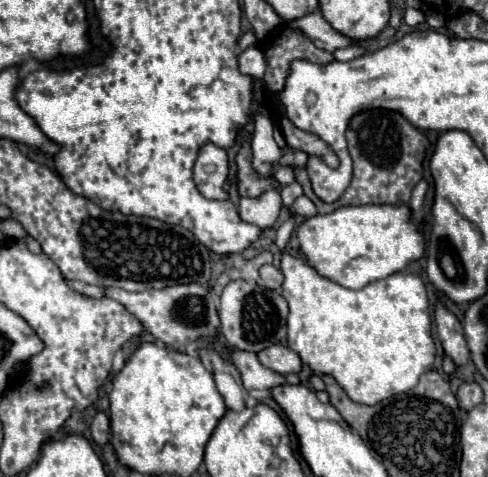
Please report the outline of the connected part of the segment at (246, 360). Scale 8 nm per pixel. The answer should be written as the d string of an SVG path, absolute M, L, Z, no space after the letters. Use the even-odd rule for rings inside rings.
M232 348L228 352L228 362L232 362L240 370L244 388L262 388L262 390L268 390L272 386L278 386L278 384L286 382L280 374L264 368L256 360L254 352L244 352L244 350Z

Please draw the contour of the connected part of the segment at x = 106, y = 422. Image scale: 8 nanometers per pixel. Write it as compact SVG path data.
M98 412L92 420L92 426L90 426L90 434L94 438L96 444L104 446L108 442L108 436L110 436L110 418L104 414L104 412Z

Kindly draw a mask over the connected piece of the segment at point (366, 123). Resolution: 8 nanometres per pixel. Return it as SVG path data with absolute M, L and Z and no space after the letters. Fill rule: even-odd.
M372 110L360 112L352 118L346 130L348 150L354 162L354 176L338 202L326 204L322 202L314 190L312 182L304 168L296 168L296 180L302 184L304 194L316 204L320 214L328 214L340 206L364 206L364 204L408 204L412 188L422 180L422 160L424 160L424 136L418 128L414 128L402 114L390 110Z

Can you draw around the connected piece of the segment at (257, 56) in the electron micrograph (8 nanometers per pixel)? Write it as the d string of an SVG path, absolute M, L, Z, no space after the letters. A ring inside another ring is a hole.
M250 46L246 48L240 58L240 72L252 76L252 78L262 78L264 72L266 72L266 58L262 54L262 50L258 46Z

